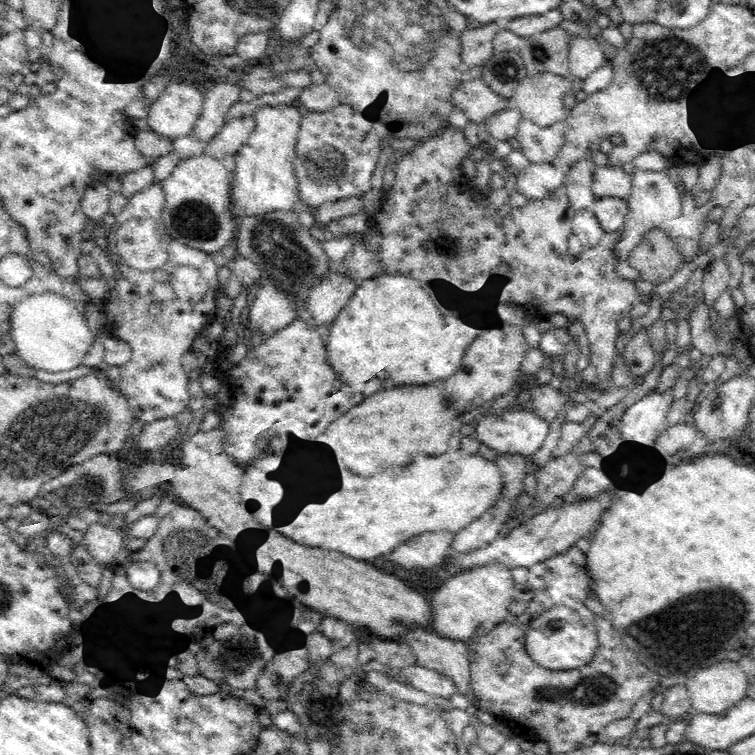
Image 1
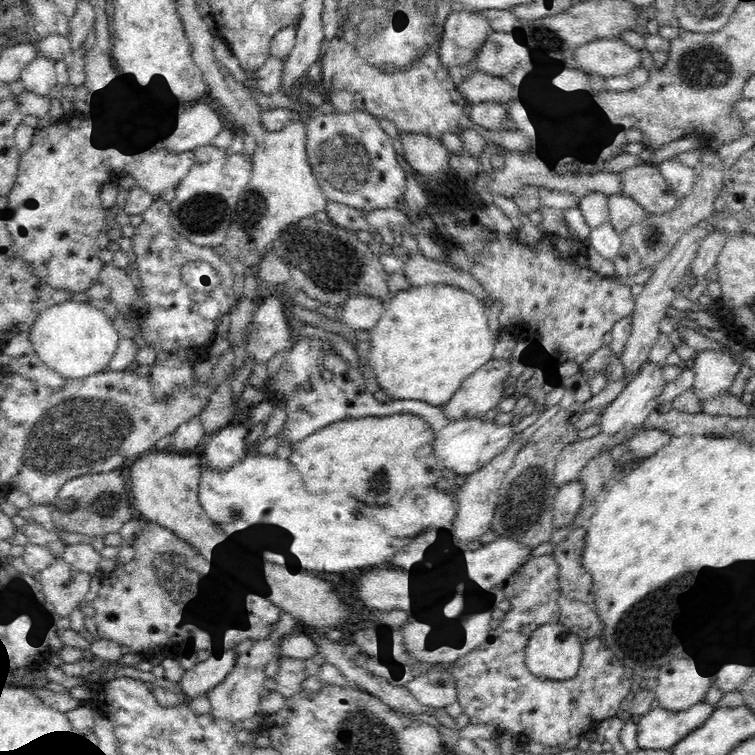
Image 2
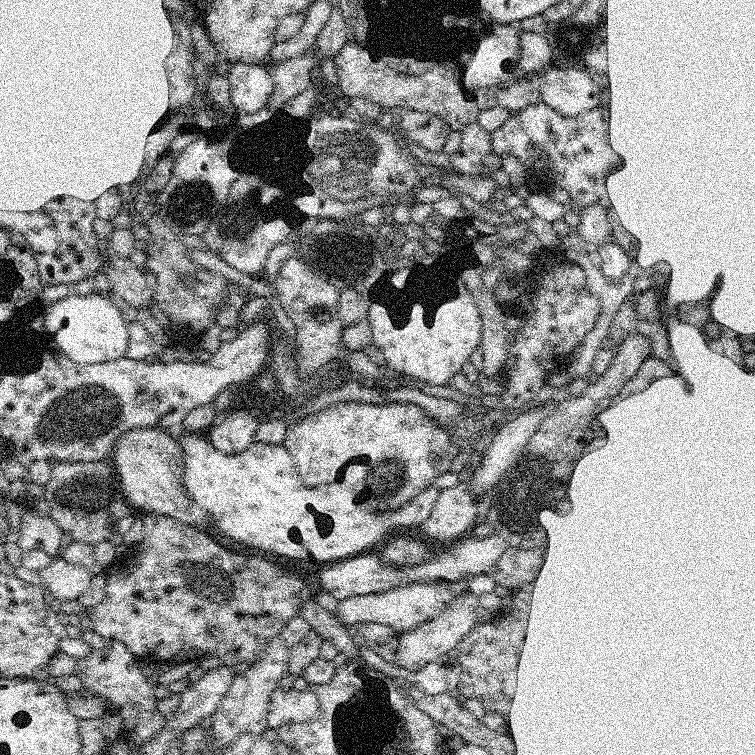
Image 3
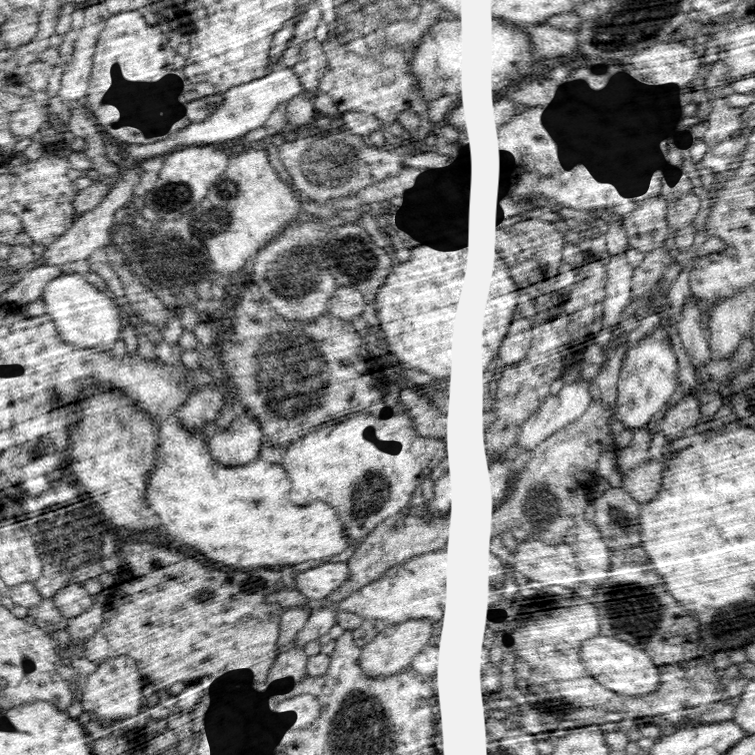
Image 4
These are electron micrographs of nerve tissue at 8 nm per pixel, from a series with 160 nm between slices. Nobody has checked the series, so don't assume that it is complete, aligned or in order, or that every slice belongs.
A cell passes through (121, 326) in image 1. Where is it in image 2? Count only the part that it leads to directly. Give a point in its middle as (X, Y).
(181, 339)

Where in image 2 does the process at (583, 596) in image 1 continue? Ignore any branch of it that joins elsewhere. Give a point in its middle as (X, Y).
(495, 687)

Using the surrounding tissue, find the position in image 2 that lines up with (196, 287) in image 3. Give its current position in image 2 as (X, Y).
(195, 292)

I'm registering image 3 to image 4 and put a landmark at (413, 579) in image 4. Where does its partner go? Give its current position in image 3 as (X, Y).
(430, 585)

